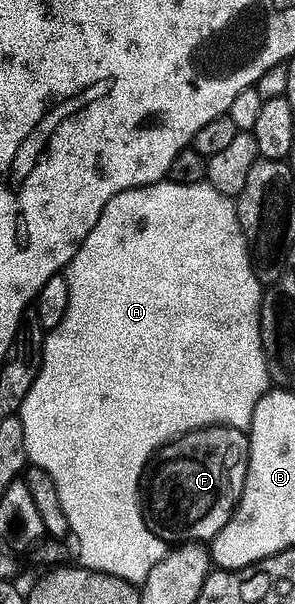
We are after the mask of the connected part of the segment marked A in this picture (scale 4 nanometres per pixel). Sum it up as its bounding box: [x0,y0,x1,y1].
[20,180,272,583]

